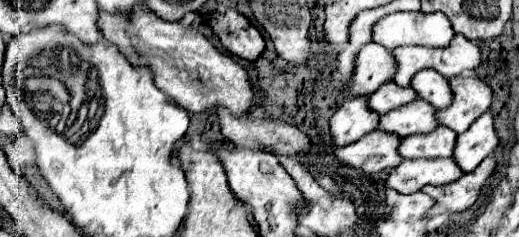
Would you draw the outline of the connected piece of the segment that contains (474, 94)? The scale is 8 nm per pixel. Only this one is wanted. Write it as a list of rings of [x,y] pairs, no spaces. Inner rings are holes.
[[[478,76],[470,78],[448,78],[452,88],[452,104],[444,110],[436,110],[436,120],[440,126],[448,126],[456,134],[468,130],[468,126],[484,114],[492,104],[492,90]]]

